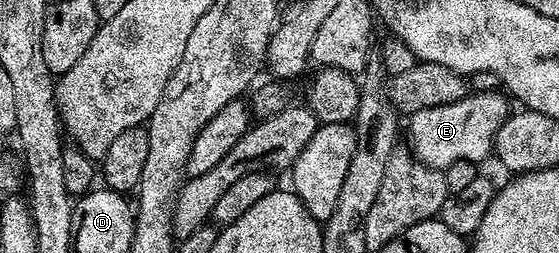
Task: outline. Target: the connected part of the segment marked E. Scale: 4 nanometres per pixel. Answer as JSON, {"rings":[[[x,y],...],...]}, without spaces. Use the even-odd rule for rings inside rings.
{"rings":[[[503,91],[475,92],[462,97],[458,102],[418,110],[410,116],[407,121],[408,136],[412,139],[412,148],[416,151],[415,159],[419,163],[428,168],[443,170],[459,160],[468,160],[471,164],[479,165],[480,160],[493,155],[498,130],[510,115],[509,97]]]}

